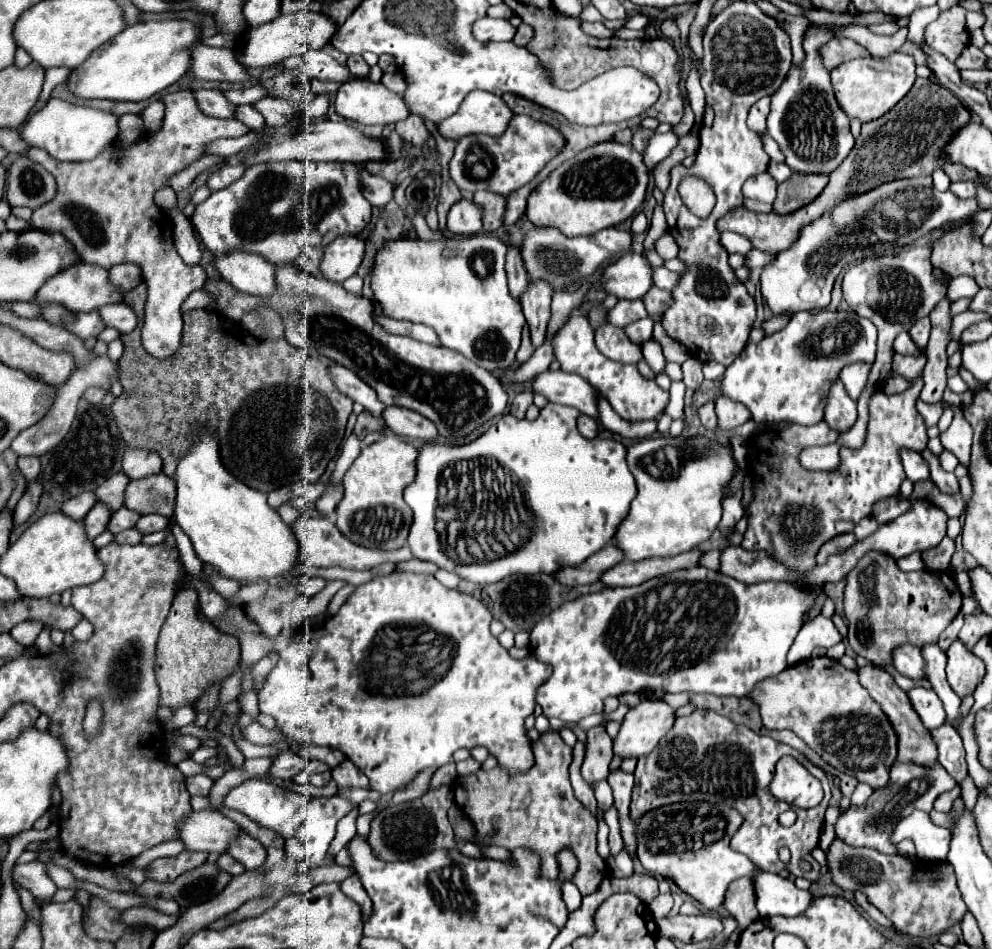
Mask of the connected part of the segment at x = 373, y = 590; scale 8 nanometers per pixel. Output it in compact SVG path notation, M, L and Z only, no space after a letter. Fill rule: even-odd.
M386 563L393 564L394 570L389 574L382 575L382 577L376 577L376 579L372 579L370 583L366 583L366 585L358 585L356 587L356 591L348 597L348 601L340 607L340 611L336 613L336 615L332 615L326 623L324 623L324 629L318 633L318 637L316 639L312 639L312 645L288 645L284 651L280 651L280 659L278 659L278 663L276 663L276 667L268 673L268 677L266 677L266 685L262 687L262 691L258 691L258 701L260 701L260 711L262 713L266 713L266 715L270 715L270 717L274 717L276 719L276 727L282 731L282 735L284 737L288 737L290 741L300 741L300 743L304 743L304 745L320 745L320 747L332 747L332 749L340 749L342 753L346 753L346 757L370 779L370 787L374 789L374 791L380 791L380 793L392 793L392 791L396 791L400 785L404 785L404 783L408 783L408 781L412 781L422 769L426 769L426 767L442 767L442 765L446 765L450 759L452 759L452 755L454 755L454 751L458 751L458 749L474 749L474 747L486 747L488 751L490 751L490 755L494 755L496 757L496 761L498 761L498 767L500 769L504 769L504 771L508 771L508 773L512 773L512 775L516 775L516 773L526 773L526 771L530 771L532 769L532 763L534 763L534 755L532 755L532 741L530 741L530 737L528 737L528 733L526 733L526 729L524 729L524 719L528 717L528 715L532 715L534 712L534 705L536 705L536 701L534 701L534 691L536 691L536 687L552 673L552 669L548 667L548 665L544 665L544 663L540 663L536 657L532 657L532 655L528 655L526 659L520 659L520 661L516 661L516 659L512 659L510 655L508 655L508 651L498 643L498 639L496 637L492 637L492 633L490 633L490 621L492 621L492 613L476 599L476 597L472 597L472 595L464 595L464 593L460 593L458 589L448 589L448 587L444 587L436 577L434 577L434 573L419 573L419 572L410 572L404 571L404 569L395 570L395 566L398 563Z

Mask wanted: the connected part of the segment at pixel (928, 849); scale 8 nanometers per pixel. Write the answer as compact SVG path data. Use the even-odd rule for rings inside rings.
M914 811L896 827L892 829L892 843L898 845L902 839L912 839L918 847L918 855L924 861L930 863L942 863L946 861L948 843L950 843L950 831L946 827L938 827L930 821L928 813Z

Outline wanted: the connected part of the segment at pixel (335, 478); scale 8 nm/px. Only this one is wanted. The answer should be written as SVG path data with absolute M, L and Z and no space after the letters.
M352 433L343 443L340 455L336 461L335 470L331 480L335 483L341 483L346 471L350 468L354 460L361 451L361 440Z

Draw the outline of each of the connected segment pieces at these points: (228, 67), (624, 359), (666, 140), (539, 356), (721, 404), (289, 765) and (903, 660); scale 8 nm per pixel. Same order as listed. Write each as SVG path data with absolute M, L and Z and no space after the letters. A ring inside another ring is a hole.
M196 41L190 49L190 69L188 75L206 81L246 81L248 71L236 61L232 49L216 49Z
M606 325L602 329L595 330L595 345L602 355L606 355L612 361L620 361L620 363L638 363L640 359L640 347L634 345L622 329L614 327L614 325ZM630 341L630 347L628 347Z
M672 131L664 133L664 135L656 133L652 137L652 141L650 141L650 145L644 151L644 163L648 167L652 167L652 171L654 171L656 163L660 163L662 159L666 159L670 155L670 151L676 147L676 143L678 143L678 137Z
M546 341L542 347L538 347L538 349L534 351L534 355L532 355L524 365L520 365L520 369L516 369L516 371L512 371L512 373L506 373L506 375L502 377L502 383L504 383L504 385L512 385L512 383L532 381L538 373L546 371L554 359L556 359L556 357L554 357L554 347L552 347L552 343Z
M726 397L716 399L716 415L718 415L718 427L726 429L726 431L752 419L750 411L742 403L730 401Z
M284 751L284 753L280 753L280 755L274 759L270 771L272 771L274 777L278 777L278 779L282 779L282 781L290 781L290 779L294 779L298 773L302 773L304 767L306 767L306 759L304 759L302 755Z
M906 643L906 645L896 647L896 651L892 651L892 665L898 673L902 673L906 677L912 677L912 679L924 677L924 673L922 673L924 661L922 661L920 649L916 645Z

